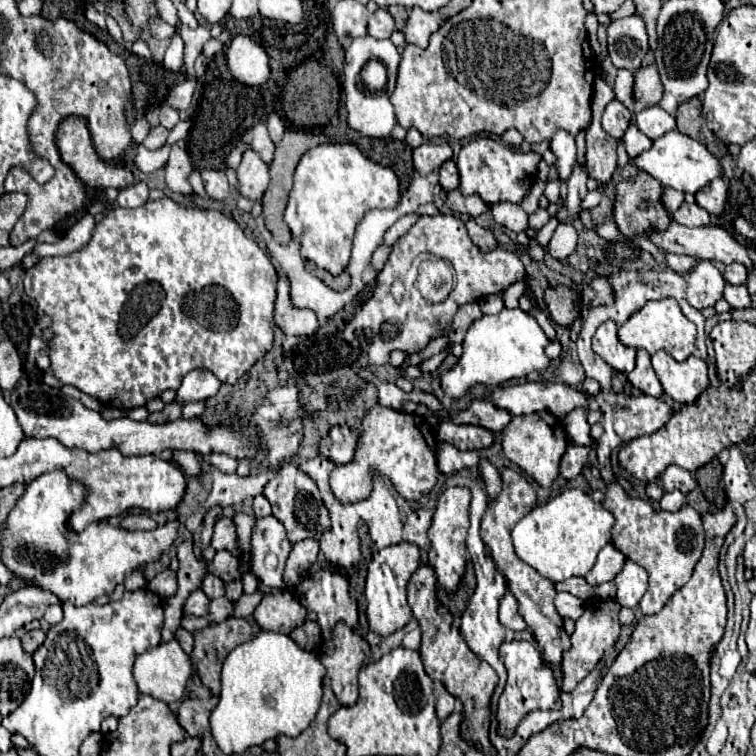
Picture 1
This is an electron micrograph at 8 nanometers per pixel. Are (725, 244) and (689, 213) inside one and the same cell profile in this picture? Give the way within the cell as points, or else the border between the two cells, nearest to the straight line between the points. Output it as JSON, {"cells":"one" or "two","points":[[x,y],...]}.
{"cells":"two","points":[[673,221],[676,221],[678,222],[678,224],[683,224],[684,226],[689,227],[709,226],[713,221]]}

